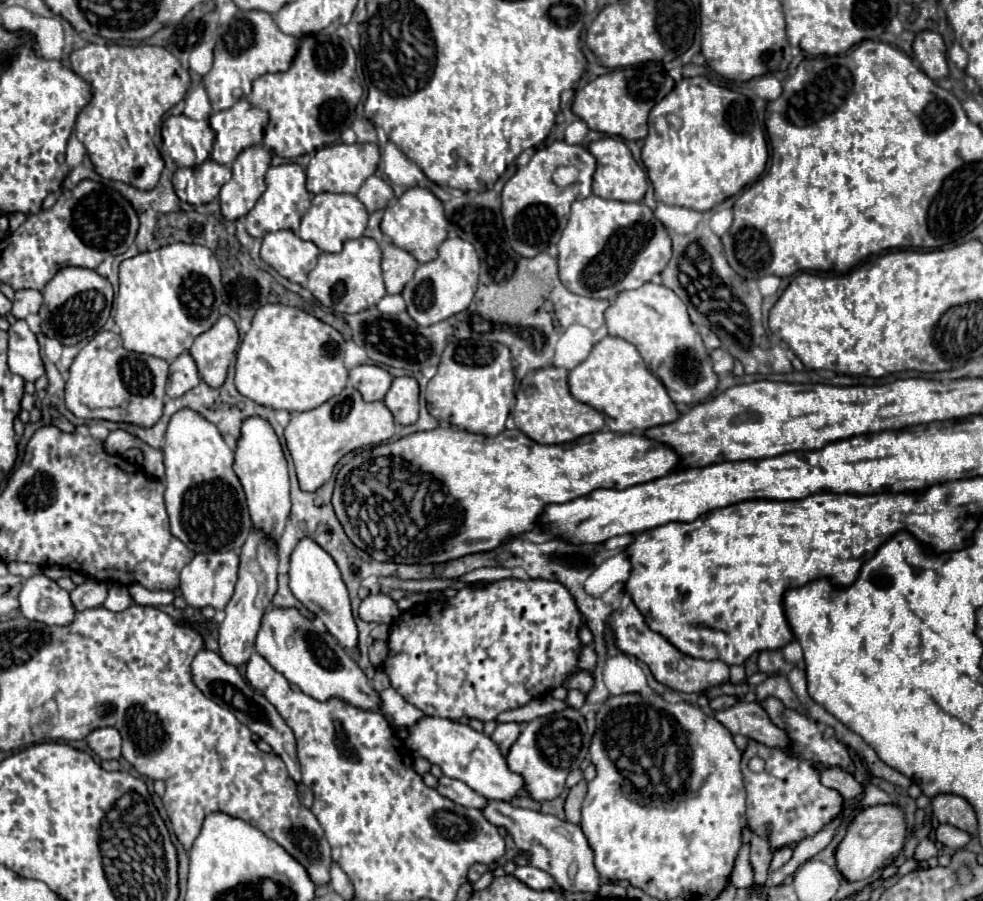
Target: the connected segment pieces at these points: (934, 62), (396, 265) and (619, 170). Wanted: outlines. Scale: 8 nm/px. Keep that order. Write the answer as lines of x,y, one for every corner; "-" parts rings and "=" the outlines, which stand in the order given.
924,30
924,32
916,34
916,38
912,42
912,50
914,50
914,56
916,56
920,68
928,74
928,78
942,80
948,76
946,46
938,32
=
388,244
382,250
382,270
384,270
384,284
388,294
400,294
402,288
412,280
416,268
418,268
418,260
406,250
394,244
=
606,135
600,140
590,142
588,150
596,158
592,194
596,194
600,198
622,200
622,202
640,202
644,198
646,188
648,188
646,172
636,164
636,160
632,158
632,152
626,148
626,143
622,138

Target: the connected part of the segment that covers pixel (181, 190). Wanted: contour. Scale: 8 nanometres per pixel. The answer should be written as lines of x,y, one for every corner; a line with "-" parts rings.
208,158
208,162
202,162
200,166
188,168
188,172
182,172
182,176
174,174
174,190
176,194
184,194
184,202
190,202
194,206
212,202
220,188
232,178
232,172
228,166
218,164

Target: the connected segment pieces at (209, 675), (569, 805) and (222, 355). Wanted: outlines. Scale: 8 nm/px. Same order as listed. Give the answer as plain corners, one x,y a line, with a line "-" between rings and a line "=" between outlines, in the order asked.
202,650
196,654
194,662
192,662
192,676
194,676
194,684
210,698
214,700
218,706
224,706
228,710
232,710
234,704
234,714
240,722
244,722
256,736
260,736
264,742
268,742
272,746
272,752
276,756
282,758
282,762
286,764
288,774
292,776
294,782
300,782
300,764
298,764
298,754
296,754
296,738
292,728
284,722
284,718
280,718
278,710
256,690
252,688
244,676
238,672
236,666
228,664
222,660
220,654
212,652
212,650
=
580,780
574,788
570,788
570,794
568,794
566,804
564,804
568,822
574,822
574,824
580,822
580,808
582,808
584,798
586,798
586,782
=
220,316
218,322
200,334
190,348
192,358
196,360
200,378
210,386
218,388
226,380
228,366
236,356
238,348
238,330
230,316

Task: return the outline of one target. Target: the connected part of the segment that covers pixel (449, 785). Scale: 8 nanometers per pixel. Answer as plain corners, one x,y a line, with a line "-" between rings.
446,776
440,778
438,792
440,792
442,796
450,798
452,802
464,806
464,808
478,808
478,810
484,810
484,806
488,804
488,798
484,798
482,794
476,794
472,788
464,786
464,782
454,780
454,778
446,778

